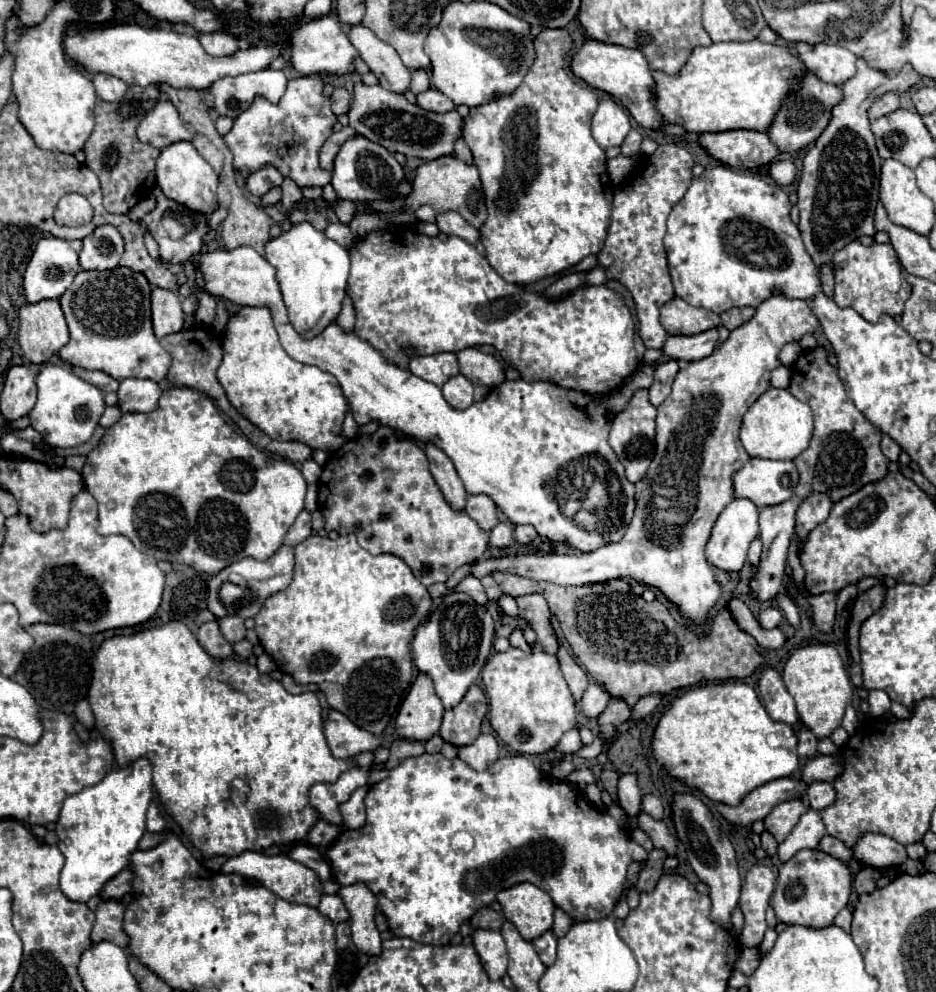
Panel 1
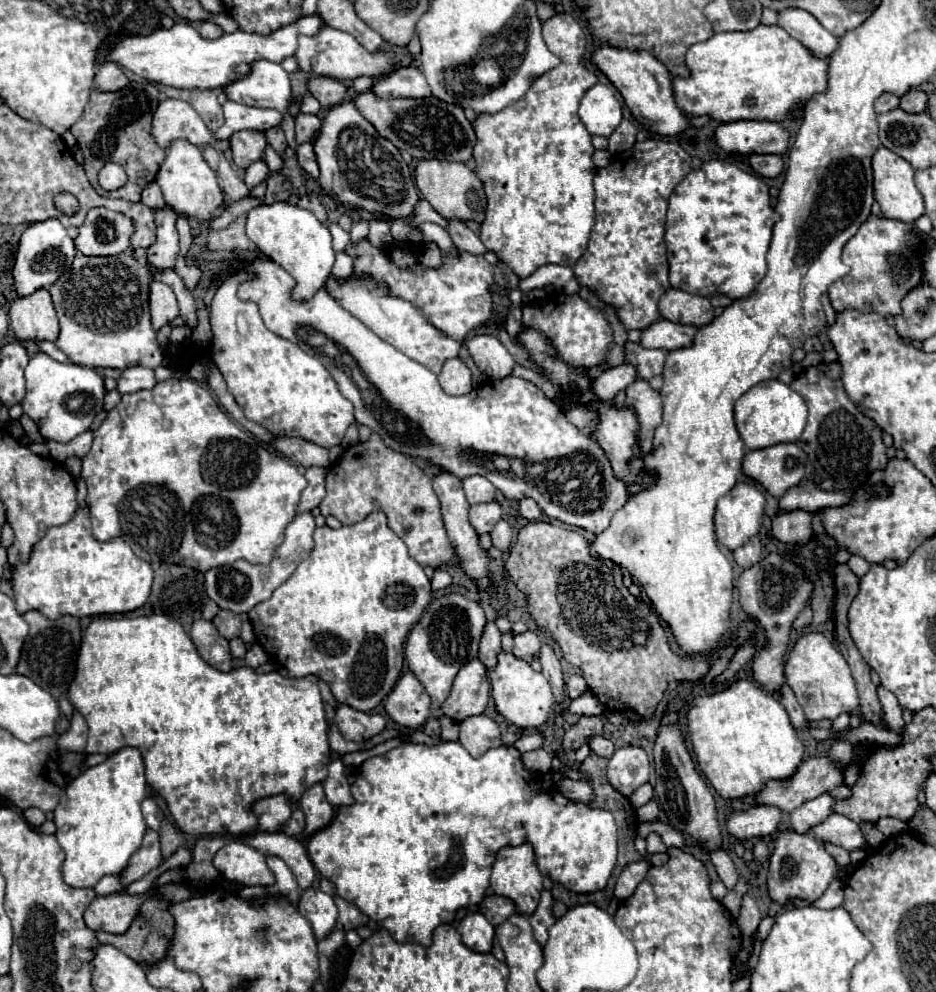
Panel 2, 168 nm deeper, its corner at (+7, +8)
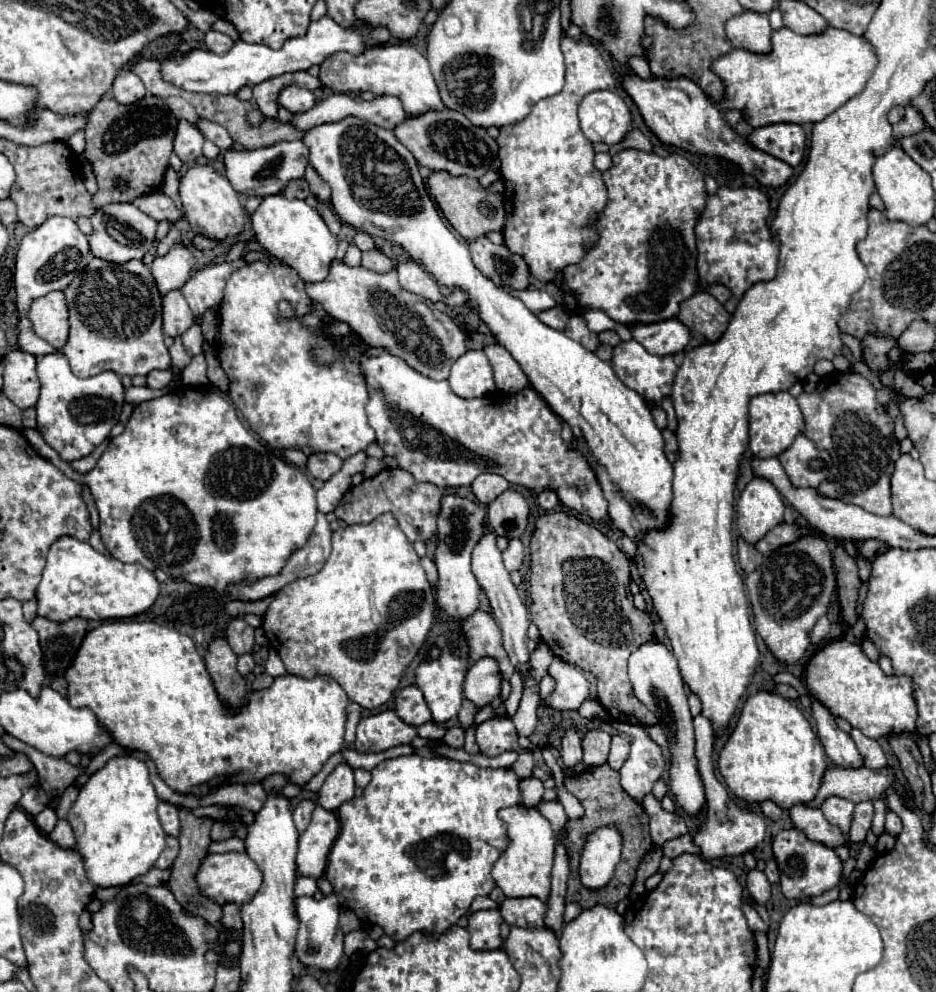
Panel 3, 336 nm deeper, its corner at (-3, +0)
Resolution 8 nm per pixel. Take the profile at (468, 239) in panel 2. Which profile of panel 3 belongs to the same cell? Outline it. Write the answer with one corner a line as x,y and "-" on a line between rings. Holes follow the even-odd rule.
481,236
469,244
469,250
475,266
495,284
513,290
525,290
529,286
531,274
527,262
519,254
511,254
505,244
493,244

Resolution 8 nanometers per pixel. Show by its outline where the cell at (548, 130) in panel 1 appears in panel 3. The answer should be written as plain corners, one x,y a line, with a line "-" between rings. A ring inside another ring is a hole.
563,38
561,52
565,56
565,88
559,94
537,102
523,122
501,128
497,138
505,182
505,246
513,254
523,256
531,276
541,282
551,282
555,272
585,256
581,244
597,240
597,234
589,224
607,202
601,172
593,166
593,144
579,128
577,106
585,94
615,90
617,84
591,42

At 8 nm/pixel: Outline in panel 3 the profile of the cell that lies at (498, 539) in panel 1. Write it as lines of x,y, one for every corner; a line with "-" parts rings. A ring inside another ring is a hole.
513,538
509,540
509,546
507,550
503,552
503,564
509,572
513,570
519,570
523,566
523,544
519,538

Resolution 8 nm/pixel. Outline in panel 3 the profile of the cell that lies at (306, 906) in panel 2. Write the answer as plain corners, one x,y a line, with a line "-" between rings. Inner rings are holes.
325,896
323,900
315,898
295,898
295,914
299,918
299,932
295,942
295,958
305,968
317,968
321,972
333,972
339,966
343,956
343,932
339,928
339,904
337,898

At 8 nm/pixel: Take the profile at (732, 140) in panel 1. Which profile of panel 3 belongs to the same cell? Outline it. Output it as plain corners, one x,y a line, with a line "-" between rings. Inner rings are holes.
781,122
781,124
761,126
753,130
753,134
749,136
749,142
755,148
787,162
789,166
797,166
805,156
807,138
799,124

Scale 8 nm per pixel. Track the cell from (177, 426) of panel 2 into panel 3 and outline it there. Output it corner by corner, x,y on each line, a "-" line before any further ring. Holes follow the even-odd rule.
183,388
171,394
163,394
155,400
147,400
141,402
133,416
129,418
125,432
121,436
115,436
109,444
109,448
103,452
103,456
99,458
97,466
87,472
81,474
73,470
70,463
61,460
59,454
55,452
43,439
39,431
35,428
25,428
23,434
27,438
31,446
46,460
57,466
67,477
75,480
80,484
86,484
91,490
91,496
95,500
95,506
99,510
99,534
103,544
107,546
107,550
113,554
113,558
121,560
121,562
139,562
143,566
147,566
147,570
155,570
161,568
163,572
177,576
177,578
187,578
187,582
195,584
195,586
209,586
215,588
219,594
227,594
227,586
237,584
237,582
245,582
245,584
253,584
255,580
267,578
267,576
275,576
283,570
285,562
289,560
289,556
303,548
313,526
315,526
315,516
317,516
317,504
315,504
315,488
311,486
309,478
293,464
283,462
277,456
271,456
269,460
269,448
255,438
237,418
235,406
231,402
227,402
227,398
219,396
219,390
201,390
201,388

